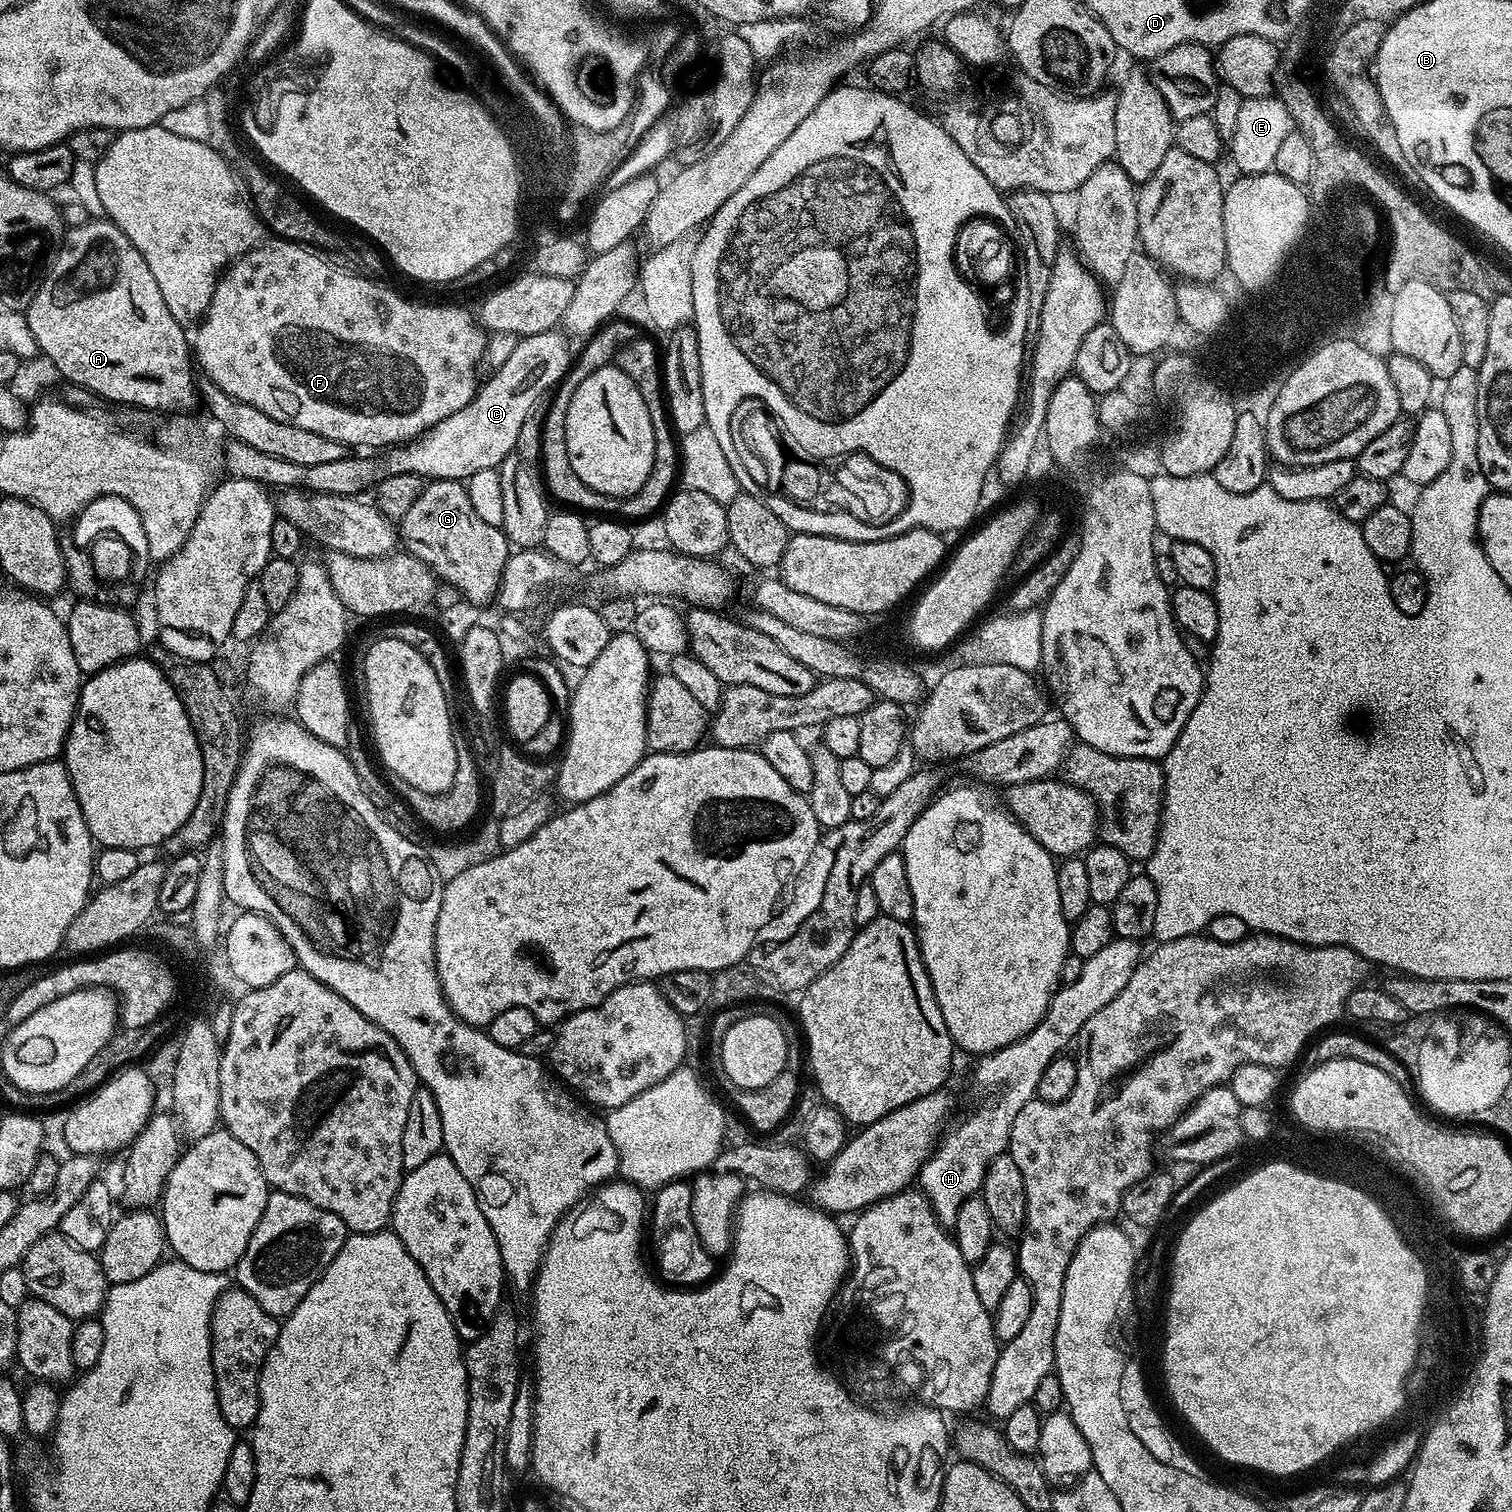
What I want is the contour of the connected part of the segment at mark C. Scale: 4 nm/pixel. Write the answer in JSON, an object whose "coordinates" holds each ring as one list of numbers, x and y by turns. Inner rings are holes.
{"coordinates":[[560,330,519,337,514,346,514,354,510,354,510,358,506,358,506,362,502,362,502,366,491,373,492,377,485,384,483,381,479,385,472,401,462,406,462,410,450,414,450,418,438,422,427,432,404,445,393,447,387,453,389,454,387,475,416,475,427,478,429,481,459,480,464,482,469,476,478,474,478,470,499,469,504,459,516,451,518,430,522,430,522,421,526,419,530,406,534,406,534,398,555,389,560,379,568,373,568,366,572,363,574,356,571,351,568,353,567,342,569,343,565,333]]}

